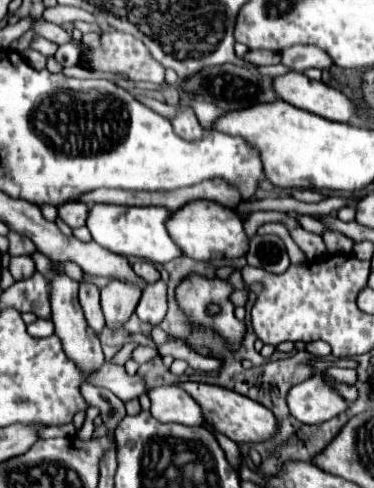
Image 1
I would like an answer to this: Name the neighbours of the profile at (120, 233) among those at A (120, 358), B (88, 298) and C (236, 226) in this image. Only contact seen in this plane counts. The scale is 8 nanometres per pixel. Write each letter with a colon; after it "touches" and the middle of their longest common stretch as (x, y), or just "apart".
A: apart
B: apart
C: touches (171, 234)

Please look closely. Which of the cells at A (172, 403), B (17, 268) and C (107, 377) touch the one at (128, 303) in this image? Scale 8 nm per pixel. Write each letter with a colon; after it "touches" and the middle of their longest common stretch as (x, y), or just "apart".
A: apart
B: apart
C: apart

